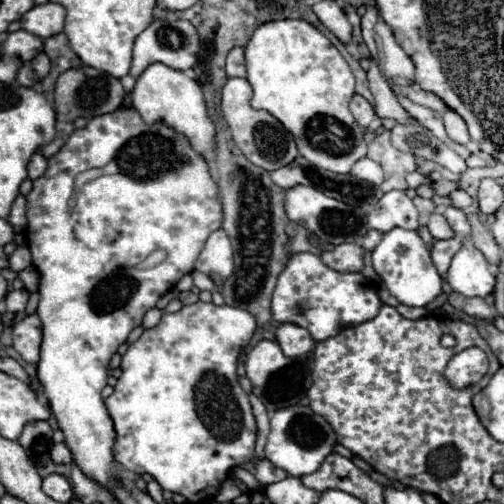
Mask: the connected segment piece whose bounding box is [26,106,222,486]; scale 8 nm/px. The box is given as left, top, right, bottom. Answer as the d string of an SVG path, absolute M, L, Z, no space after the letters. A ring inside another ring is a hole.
M124 106L92 118L84 128L74 130L58 154L48 160L46 172L34 180L34 188L26 200L26 236L32 264L40 274L38 318L42 320L44 330L38 380L78 468L100 486L118 484L120 474L114 470L112 458L116 436L114 424L100 396L108 378L108 362L118 346L126 342L128 334L142 324L144 314L154 308L184 274L194 270L194 262L202 252L206 238L222 228L218 184L214 182L204 156L196 154L184 134L164 122L146 124L132 106ZM110 160L118 166L116 174L98 176L80 188L74 186L78 174L92 168L104 168ZM158 248L168 250L166 260L154 268L138 268L138 264Z

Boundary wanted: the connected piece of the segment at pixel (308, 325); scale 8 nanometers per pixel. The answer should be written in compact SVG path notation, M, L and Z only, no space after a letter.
M304 252L292 256L282 274L278 276L278 284L272 296L272 318L282 324L298 324L306 328L316 342L320 342L338 334L346 326L368 322L378 314L380 306L382 302L376 288L360 272L336 272L324 266L320 256Z

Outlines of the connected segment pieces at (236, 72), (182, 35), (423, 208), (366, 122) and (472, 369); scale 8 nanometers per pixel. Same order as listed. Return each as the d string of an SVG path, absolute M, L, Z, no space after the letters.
M232 48L228 58L226 58L226 74L228 76L246 76L246 66L244 66L244 50L242 48Z
M154 18L150 22L150 26L136 36L130 74L134 78L138 78L146 70L146 66L150 66L154 62L162 62L162 64L166 64L170 68L176 68L176 70L188 70L188 68L192 68L196 64L198 50L200 50L198 34L196 34L196 30L194 30L194 26L190 22L174 20L174 18L172 20Z
M416 196L416 198L414 198L414 204L416 204L418 212L420 212L420 220L418 220L418 222L420 222L420 226L426 226L426 222L428 222L430 214L436 210L434 202L432 202L432 200L424 200L424 198Z
M354 96L352 98L352 102L350 102L350 112L352 112L352 116L356 118L356 122L358 122L358 126L362 126L362 128L368 128L370 124L372 124L372 120L376 118L376 112L374 112L374 108L362 98L362 96Z
M466 348L452 356L446 366L446 380L452 388L462 390L474 386L488 372L488 358L480 348Z

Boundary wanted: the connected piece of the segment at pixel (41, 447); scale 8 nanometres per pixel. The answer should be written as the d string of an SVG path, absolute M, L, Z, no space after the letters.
M38 420L24 426L24 432L18 438L20 446L26 450L32 462L46 466L50 462L50 446L52 446L52 428L48 422Z

